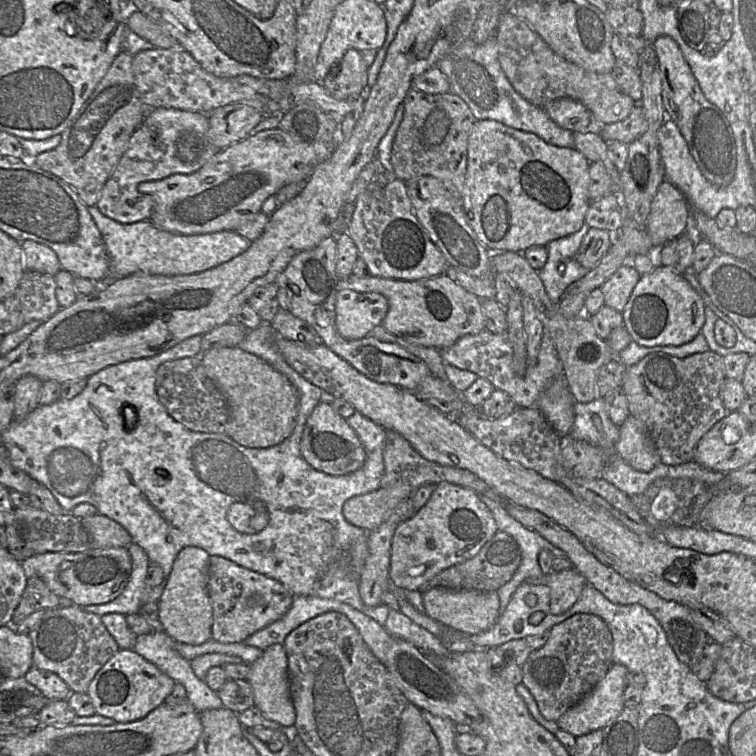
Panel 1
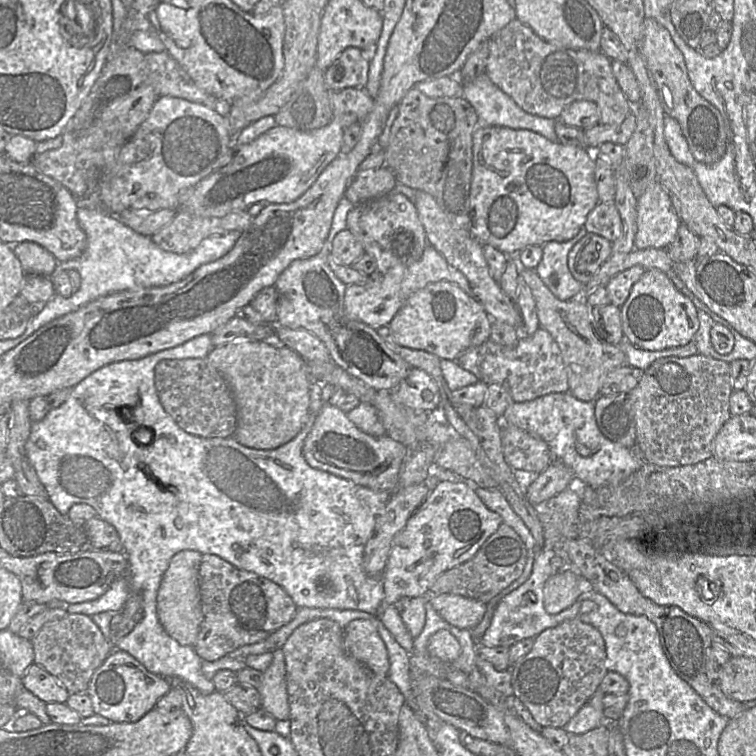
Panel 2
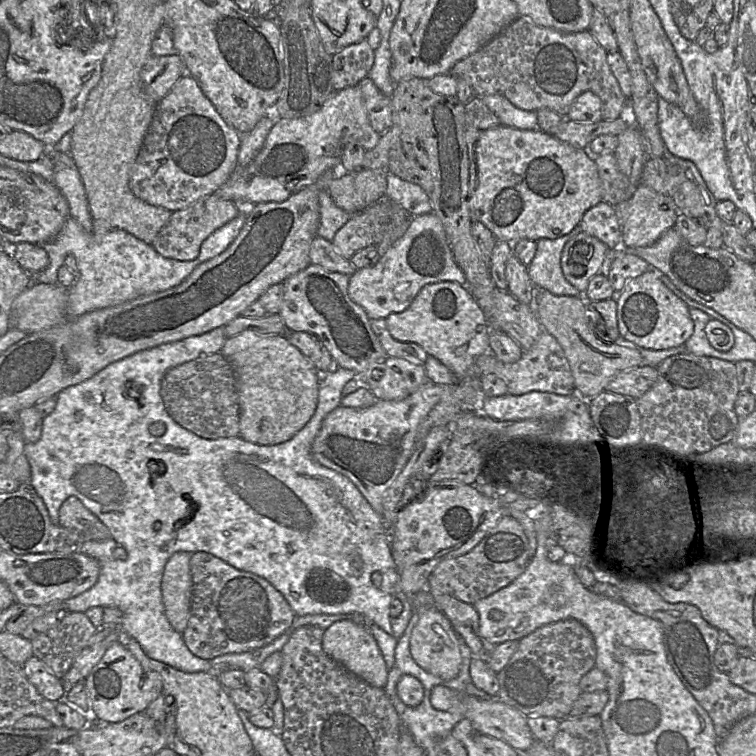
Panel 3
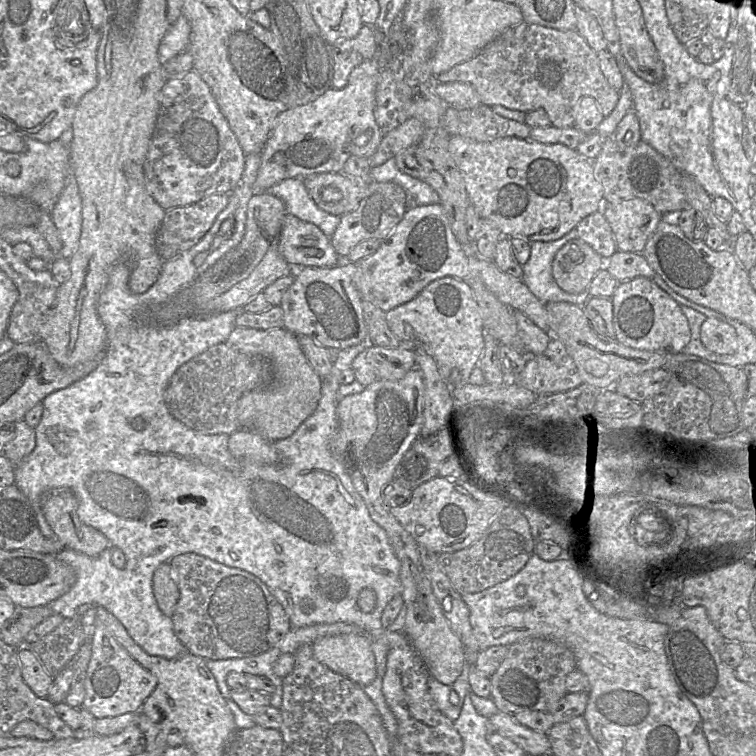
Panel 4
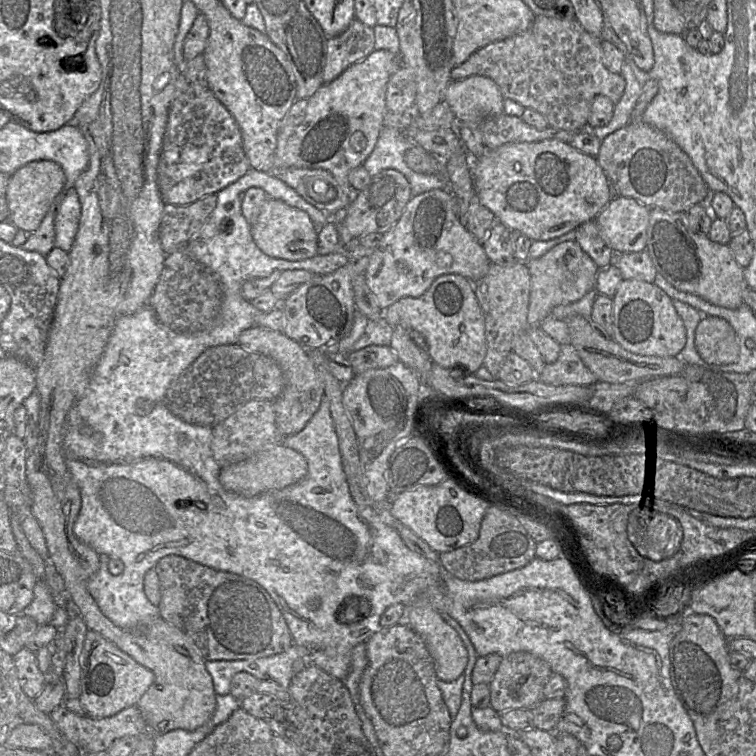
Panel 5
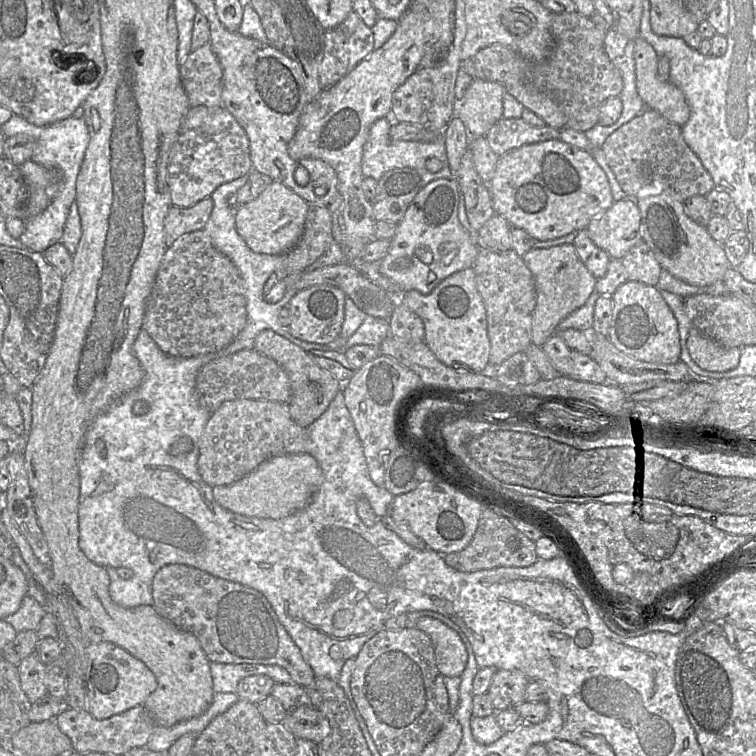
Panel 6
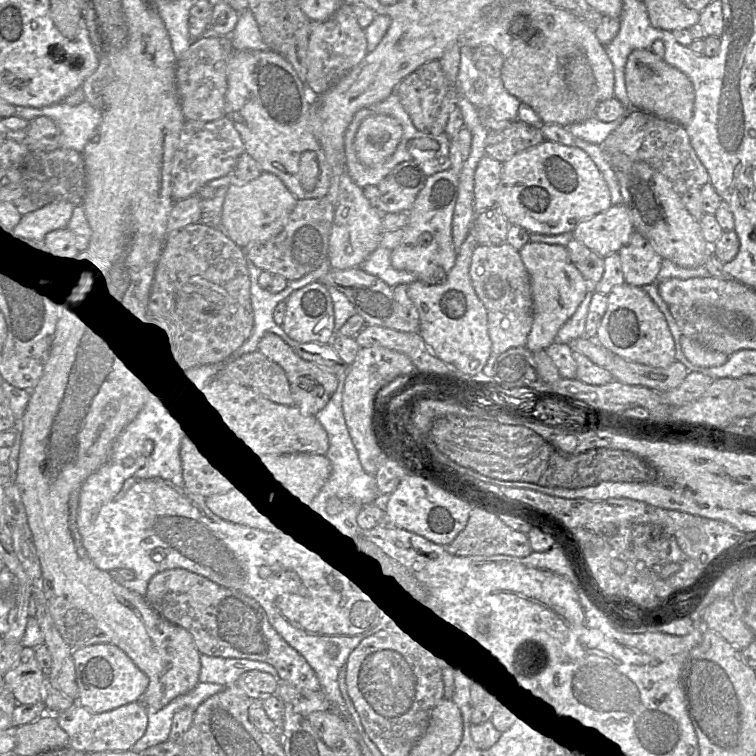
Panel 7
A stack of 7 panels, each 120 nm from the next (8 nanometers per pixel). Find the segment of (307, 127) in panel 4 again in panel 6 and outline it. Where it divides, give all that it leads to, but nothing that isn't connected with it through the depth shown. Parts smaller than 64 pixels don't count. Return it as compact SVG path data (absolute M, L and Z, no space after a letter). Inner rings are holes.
M409 8L405 11L405 13L401 16L401 18L397 21L397 28L395 32L390 36L390 38L379 48L373 50L370 55L359 62L353 69L350 71L345 77L343 77L338 83L327 88L322 89L319 95L313 99L310 99L307 105L305 106L300 120L298 124L298 128L293 136L293 138L288 143L288 153L291 158L294 160L301 160L307 158L320 159L328 163L336 172L338 179L338 191L340 192L343 198L343 220L346 230L346 244L348 249L345 250L345 261L343 263L348 263L352 266L352 263L355 263L355 260L361 259L361 252L364 247L374 238L375 225L376 220L374 218L373 208L371 203L367 200L363 189L362 189L362 180L364 178L361 170L361 163L363 157L363 148L369 137L369 131L371 126L380 118L390 117L391 109L392 109L392 96L396 89L403 84L403 82L419 67L419 63L422 59L424 53L424 47L426 43L426 35L425 35L425 20L423 17L410 10Z

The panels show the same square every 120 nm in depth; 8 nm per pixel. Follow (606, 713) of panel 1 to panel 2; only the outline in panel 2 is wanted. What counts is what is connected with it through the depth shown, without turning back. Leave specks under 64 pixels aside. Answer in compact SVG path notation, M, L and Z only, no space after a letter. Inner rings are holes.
M600 689L568 721L563 729L570 734L583 734L608 722L603 714L603 697Z

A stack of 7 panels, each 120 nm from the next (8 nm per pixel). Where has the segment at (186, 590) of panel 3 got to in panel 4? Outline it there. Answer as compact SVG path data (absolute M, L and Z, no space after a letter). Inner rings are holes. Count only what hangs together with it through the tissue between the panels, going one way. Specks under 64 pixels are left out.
M168 562L161 564L154 572L153 593L160 610L167 617L172 618L180 592Z

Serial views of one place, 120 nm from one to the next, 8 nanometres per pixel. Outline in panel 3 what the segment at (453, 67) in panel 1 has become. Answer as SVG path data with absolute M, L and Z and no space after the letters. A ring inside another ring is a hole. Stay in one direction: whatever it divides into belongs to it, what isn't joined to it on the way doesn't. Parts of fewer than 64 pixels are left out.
M501 95L479 96L485 105L498 117L500 124L521 130L536 130L538 120L536 112L517 108Z

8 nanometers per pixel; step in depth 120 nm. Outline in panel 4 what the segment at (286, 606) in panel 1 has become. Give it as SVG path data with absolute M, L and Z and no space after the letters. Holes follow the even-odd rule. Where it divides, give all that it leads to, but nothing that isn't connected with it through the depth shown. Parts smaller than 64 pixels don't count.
M195 553L181 554L168 563L180 592L173 627L189 653L204 660L254 657L273 648L291 630L284 608L256 576Z

